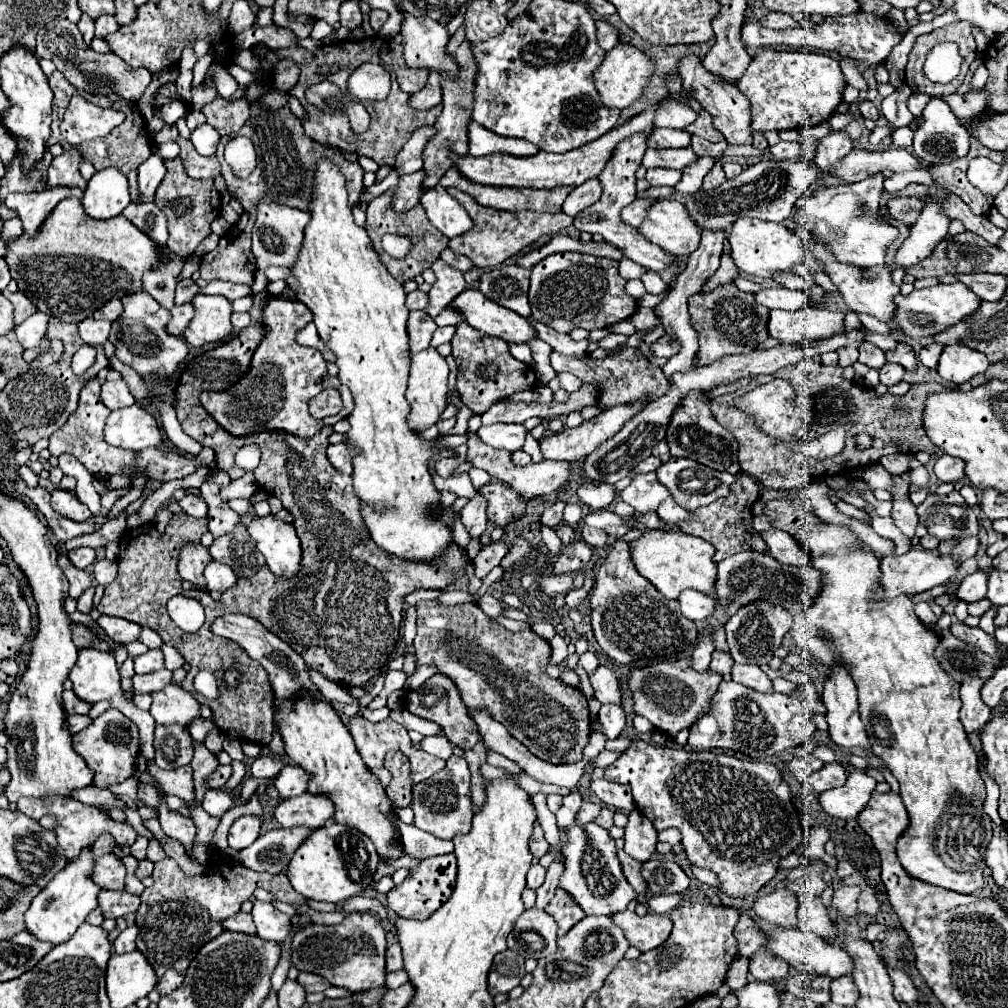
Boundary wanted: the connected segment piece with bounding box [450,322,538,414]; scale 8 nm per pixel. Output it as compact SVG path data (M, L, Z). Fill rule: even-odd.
M460 322L458 328L456 328L454 338L450 340L450 344L452 344L452 356L458 364L458 386L456 388L462 396L462 402L476 414L484 414L494 402L502 400L504 396L510 396L512 392L532 390L538 384L534 368L516 360L510 354L508 342L502 342L502 338L490 338L490 336L482 334L480 330L474 330L470 324ZM486 364L498 366L498 376L496 378L484 380L480 376L480 372Z

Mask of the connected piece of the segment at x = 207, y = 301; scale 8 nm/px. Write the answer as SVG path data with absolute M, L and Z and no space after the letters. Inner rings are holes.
M198 294L192 300L194 304L194 320L186 328L184 340L194 346L202 348L206 344L216 344L232 336L232 304L224 296L210 296Z

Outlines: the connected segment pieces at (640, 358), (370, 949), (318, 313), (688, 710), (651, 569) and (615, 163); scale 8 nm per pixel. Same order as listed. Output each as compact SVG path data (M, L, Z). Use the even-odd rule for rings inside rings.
M626 348L614 356L608 356L604 360L592 360L588 354L584 356L562 356L558 352L552 352L552 368L554 370L566 370L576 374L582 384L590 384L596 388L596 406L602 410L610 410L620 404L634 404L638 400L654 402L656 398L664 396L670 390L670 382L664 376L660 366L654 366L642 352L640 348Z
M370 912L346 914L346 920L338 926L300 926L292 938L292 964L298 970L322 974L332 986L342 986L350 992L370 990L386 984L384 954L386 934Z
M320 162L316 174L316 196L310 204L312 220L304 230L304 244L300 258L288 276L288 286L296 292L296 298L310 308L314 314L314 324L326 348L336 356L338 380L346 384L354 398L354 410L346 418L350 430L346 432L346 444L358 448L360 454L352 458L352 480L358 500L362 504L362 520L370 530L372 540L388 554L398 556L406 562L434 562L446 548L452 546L452 528L442 522L440 512L440 492L434 486L428 462L434 454L448 448L458 448L466 444L466 434L447 434L434 440L424 440L416 430L408 426L410 404L406 402L406 386L410 374L410 336L408 336L408 308L404 286L390 276L382 266L378 254L364 228L356 226L352 212L348 208L348 196L344 178L332 162Z
M690 658L664 660L656 666L636 668L630 676L630 688L634 692L634 714L648 718L660 732L676 736L682 728L690 728L698 716L706 714L720 682L720 674L714 674L710 670L706 674L698 674L692 670Z
M646 530L638 540L630 542L630 552L632 552L632 560L636 564L636 570L648 578L662 596L676 600L684 590L698 590L702 594L712 594L714 592L714 584L716 584L716 562L714 558L714 546L710 542L706 542L704 538L698 536L690 536L690 534L682 534L682 532L664 532L664 530Z
M628 138L626 142L622 142L622 146L618 146L618 150L614 152L614 158L610 158L606 170L602 170L602 174L598 176L598 180L604 186L602 198L596 204L592 204L590 208L578 212L572 226L578 232L590 232L590 234L598 232L598 234L602 234L606 242L610 242L614 246L620 246L624 256L628 256L636 264L642 264L646 270L660 272L660 270L664 270L666 266L670 266L674 262L674 256L666 254L660 246L650 244L636 228L626 226L622 222L622 218L620 218L622 208L626 208L630 202L636 200L636 176L634 174L636 174L638 166L642 164L644 150L646 150L646 138Z

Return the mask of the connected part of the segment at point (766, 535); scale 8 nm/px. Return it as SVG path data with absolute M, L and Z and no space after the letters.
M770 528L762 532L762 538L768 544L772 558L776 558L778 562L786 566L804 566L810 560L810 554L806 554L806 548L802 546L802 542L798 542L788 532Z

